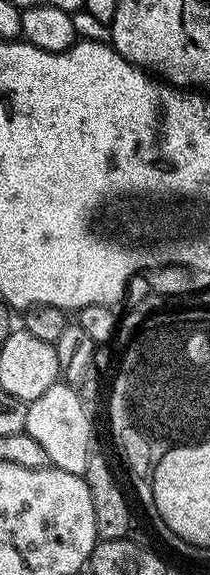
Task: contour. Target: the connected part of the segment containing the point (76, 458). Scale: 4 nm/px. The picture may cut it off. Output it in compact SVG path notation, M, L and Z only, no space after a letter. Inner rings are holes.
M55 383L42 395L27 402L24 428L46 451L49 462L55 468L81 475L86 471L86 463L94 451L92 445L92 421L88 418L88 409L84 401L75 393L71 384Z

